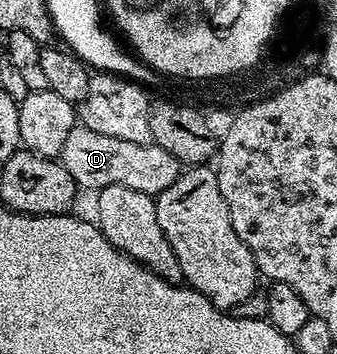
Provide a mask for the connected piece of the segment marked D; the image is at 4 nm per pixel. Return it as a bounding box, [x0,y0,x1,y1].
[59,124,182,195]

